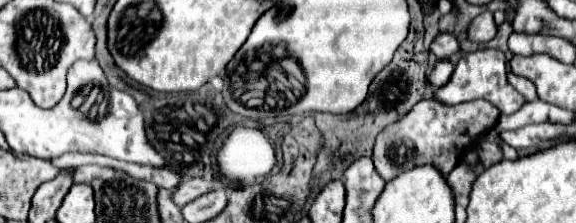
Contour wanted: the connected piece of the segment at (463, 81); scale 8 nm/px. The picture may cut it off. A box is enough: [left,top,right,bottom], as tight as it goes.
[435,49,527,115]

